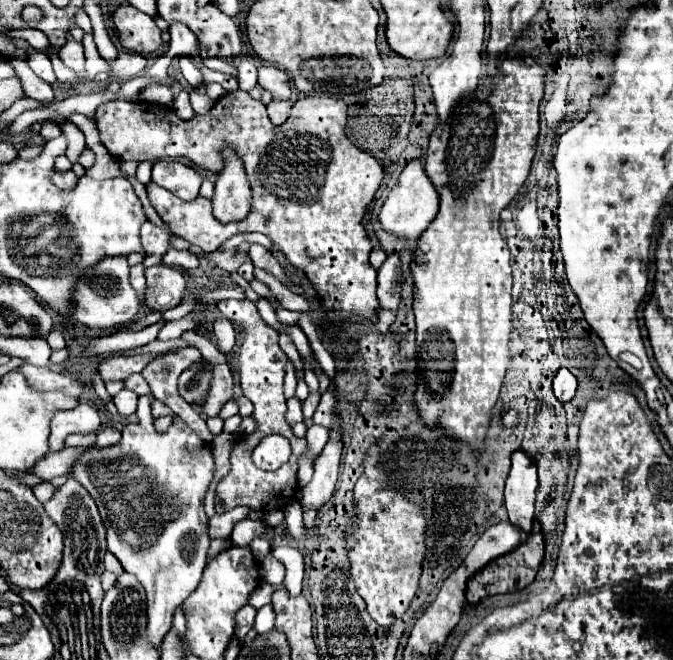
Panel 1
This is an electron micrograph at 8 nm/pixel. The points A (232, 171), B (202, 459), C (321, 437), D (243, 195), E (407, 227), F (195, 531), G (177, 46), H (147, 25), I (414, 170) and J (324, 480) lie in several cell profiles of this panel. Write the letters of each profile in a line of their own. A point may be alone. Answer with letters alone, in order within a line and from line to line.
A D
B F
C
E I
G
H
J

